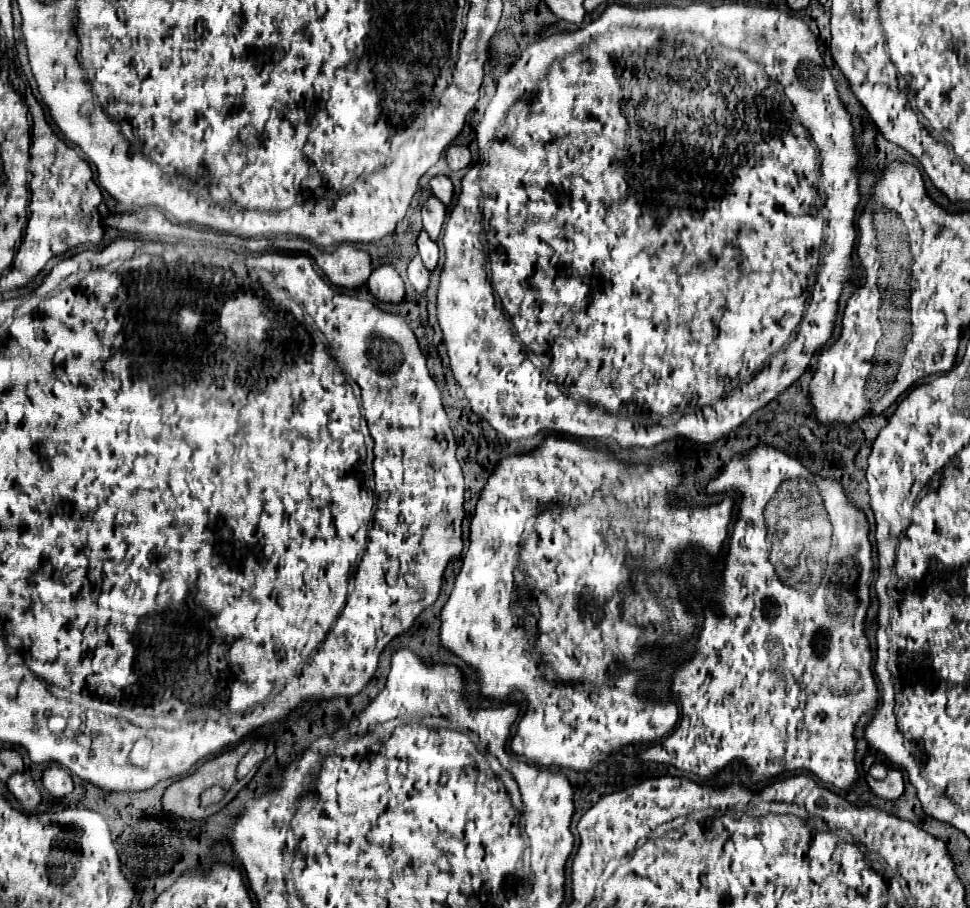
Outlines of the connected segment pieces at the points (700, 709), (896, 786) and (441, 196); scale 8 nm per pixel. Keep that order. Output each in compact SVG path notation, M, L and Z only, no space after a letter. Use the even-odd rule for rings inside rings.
M758 446L758 448L754 448L748 456L742 456L742 458L732 458L732 460L728 462L726 470L724 470L718 478L714 478L714 480L706 486L706 492L708 492L708 494L722 492L722 490L730 490L730 488L732 488L732 490L736 490L736 492L740 494L740 500L738 500L738 520L736 520L736 524L734 524L734 532L732 532L732 538L730 538L730 548L728 548L728 558L726 558L726 568L724 568L724 582L722 582L720 592L716 594L716 600L720 602L720 610L722 610L722 614L720 614L720 616L716 616L716 614L712 614L712 612L706 612L704 626L702 626L702 630L700 630L700 634L698 634L698 652L696 652L696 660L690 660L688 664L684 664L684 666L676 672L676 678L674 678L674 684L672 684L672 696L678 696L678 698L680 698L680 706L682 706L682 720L680 720L680 724L678 724L678 726L674 728L674 732L670 734L670 740L666 738L664 742L654 744L654 746L656 746L656 760L654 760L654 746L650 746L650 748L648 748L648 750L644 750L644 752L638 752L638 758L640 758L640 760L644 760L644 762L646 762L646 760L650 760L650 762L660 762L660 764L672 764L672 766L676 766L676 768L682 768L684 772L692 772L692 774L698 774L698 776L702 776L702 778L710 778L714 772L718 772L718 770L722 770L722 768L730 766L734 760L740 760L742 764L746 764L746 766L752 770L752 778L754 778L754 782L758 782L758 780L762 780L762 778L778 776L778 774L784 774L784 772L812 772L812 774L814 774L814 776L818 776L822 782L832 784L832 786L836 786L836 788L840 788L840 790L848 790L848 788L850 788L850 784L858 778L856 764L854 764L854 752L856 752L854 724L858 722L858 718L860 718L864 712L868 712L870 708L874 708L874 706L876 706L876 700L878 700L878 686L876 686L874 674L872 674L872 670L870 670L870 662L872 662L872 656L870 656L870 646L868 646L868 640L866 640L866 636L864 636L864 616L866 616L866 608L868 608L868 604L870 604L870 584L872 584L872 582L870 582L870 574L872 574L872 570L870 570L870 562L872 562L872 544L870 544L870 540L868 540L868 524L866 524L866 518L864 518L864 514L862 514L862 512L860 512L860 510L858 510L858 508L856 508L856 506L854 506L854 504L852 504L852 502L844 496L844 490L842 490L842 486L840 486L838 482L834 482L834 480L818 480L818 490L822 490L822 500L824 500L824 506L826 506L826 513L828 514L832 528L834 528L834 532L832 532L832 548L830 548L830 566L840 566L840 568L834 572L834 576L832 576L832 588L828 588L828 600L826 600L826 594L812 594L812 596L808 596L808 594L802 594L802 592L798 592L798 590L794 590L794 588L786 586L786 584L784 584L784 582L782 582L782 580L774 574L774 566L770 566L770 560L768 560L768 546L766 546L766 520L764 520L764 508L766 508L766 502L770 502L770 498L774 498L774 490L778 490L778 486L780 486L786 478L808 478L808 476L810 476L810 474L804 470L804 466L802 466L798 460L790 458L788 454L784 454L782 450L776 450L776 448L770 448L770 446ZM844 562L856 562L858 572L856 572L854 568L850 568L850 570L848 570L848 566L852 566L852 564L844 564ZM856 574L858 574L858 584L856 584L856 600L858 600L858 606L856 606L856 602L854 602L854 594L850 594L850 590L854 590L854 582L852 582L852 580L856 580Z
M888 768L888 776L884 780L874 780L870 774L866 774L866 782L870 790L884 800L896 800L904 792L904 778L898 768Z
M444 174L434 176L430 180L430 188L438 200L442 200L446 206L450 206L452 198L454 198L454 186L452 186L452 180L448 176L444 176Z

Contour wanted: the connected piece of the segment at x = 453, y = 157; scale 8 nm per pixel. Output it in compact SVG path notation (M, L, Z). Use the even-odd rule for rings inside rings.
M454 144L448 148L448 154L446 154L446 160L448 160L448 166L454 170L454 172L460 172L460 170L466 170L470 164L472 164L472 154L466 146L460 146L460 144Z

